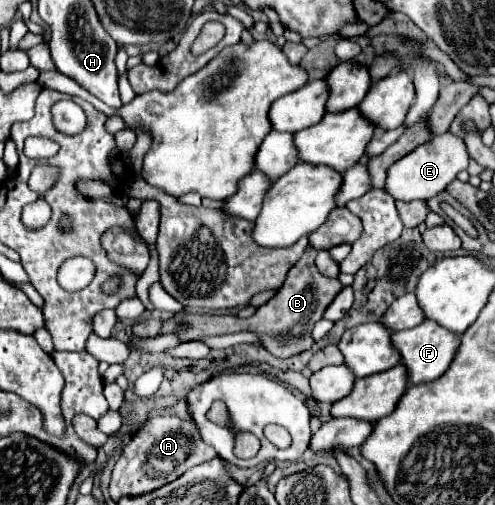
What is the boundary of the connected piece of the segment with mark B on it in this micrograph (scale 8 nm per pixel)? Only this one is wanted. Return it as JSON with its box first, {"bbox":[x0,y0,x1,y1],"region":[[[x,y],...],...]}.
{"bbox":[178,245,342,359],"region":[[[312,245],[306,247],[302,259],[288,271],[288,277],[280,291],[260,309],[250,319],[240,319],[240,317],[202,317],[202,315],[184,315],[184,321],[190,323],[188,329],[178,329],[178,335],[182,341],[194,341],[206,335],[224,335],[224,333],[238,333],[238,331],[252,331],[260,337],[260,343],[264,345],[266,351],[270,351],[278,359],[288,359],[294,357],[306,349],[312,347],[312,327],[316,321],[322,319],[328,303],[342,291],[342,283],[338,279],[330,279],[322,275],[316,265],[316,249]]]}

